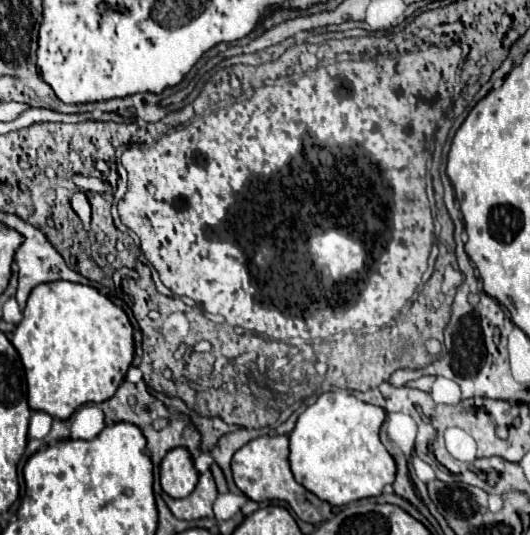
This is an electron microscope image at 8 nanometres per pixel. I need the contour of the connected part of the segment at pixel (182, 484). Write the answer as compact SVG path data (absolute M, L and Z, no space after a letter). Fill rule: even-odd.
M185 447L171 449L159 467L159 481L167 495L187 497L197 485L199 473L193 467L193 459Z

